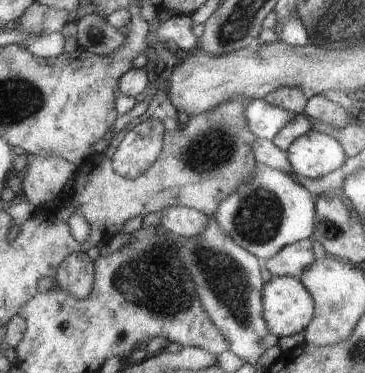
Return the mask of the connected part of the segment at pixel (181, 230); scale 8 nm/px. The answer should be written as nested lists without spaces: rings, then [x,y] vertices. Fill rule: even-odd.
[[[177,205],[164,208],[161,216],[159,224],[161,229],[185,238],[192,238],[204,232],[209,218],[198,210]]]

